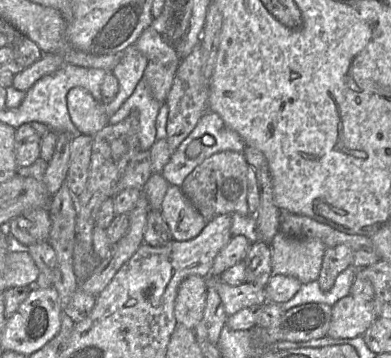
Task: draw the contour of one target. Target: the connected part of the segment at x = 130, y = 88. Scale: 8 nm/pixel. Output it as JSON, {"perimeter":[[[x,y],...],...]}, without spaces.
{"perimeter":[[[135,44],[121,52],[119,62],[112,70],[112,73],[118,79],[119,91],[113,101],[105,105],[108,118],[111,118],[132,95],[138,82],[144,76],[147,63],[147,58]]]}

